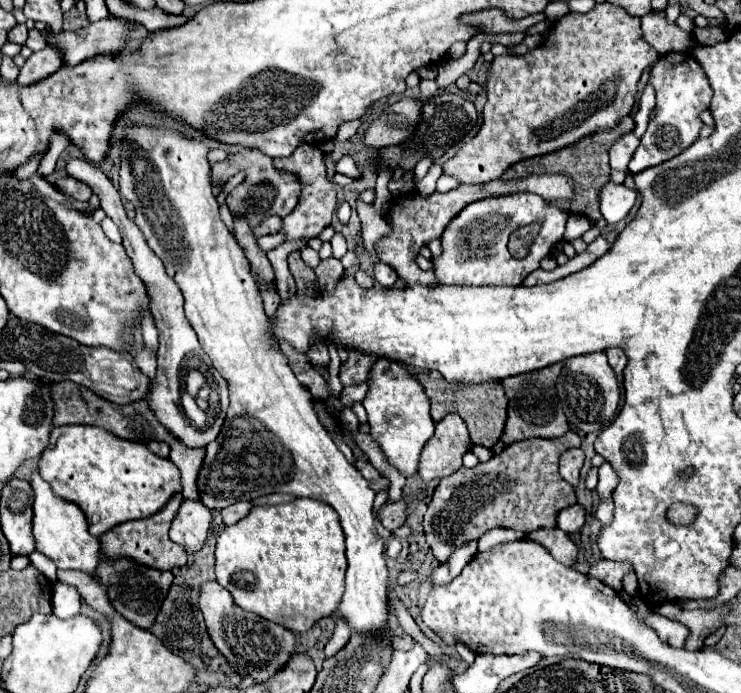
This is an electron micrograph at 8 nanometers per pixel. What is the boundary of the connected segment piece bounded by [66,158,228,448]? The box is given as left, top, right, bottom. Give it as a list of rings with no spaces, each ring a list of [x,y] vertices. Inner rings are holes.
[[[70,158],[66,162],[68,176],[88,184],[94,194],[100,198],[100,208],[116,222],[122,234],[122,244],[126,248],[128,258],[134,264],[134,272],[140,276],[144,286],[148,288],[148,298],[150,298],[150,312],[156,320],[158,332],[160,332],[160,348],[158,348],[158,370],[156,370],[156,380],[150,380],[148,386],[148,406],[154,408],[154,416],[164,424],[168,432],[172,432],[176,438],[182,440],[188,448],[204,448],[208,446],[220,432],[226,410],[228,410],[228,384],[226,380],[212,368],[212,362],[208,360],[206,352],[202,350],[194,328],[188,324],[188,318],[184,316],[184,298],[176,282],[166,274],[162,260],[148,248],[148,242],[144,240],[144,234],[132,220],[128,220],[126,210],[122,206],[122,198],[114,184],[106,178],[106,174],[94,166],[88,164],[84,158]],[[190,370],[200,370],[204,376],[206,384],[198,390],[198,394],[190,396],[186,394],[186,378]]]

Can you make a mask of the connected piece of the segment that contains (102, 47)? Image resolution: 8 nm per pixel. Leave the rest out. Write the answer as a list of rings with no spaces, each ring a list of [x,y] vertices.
[[[108,16],[96,24],[88,24],[74,32],[60,32],[48,38],[50,44],[58,46],[64,54],[64,64],[80,64],[82,60],[96,54],[118,52],[128,40],[130,28],[138,26],[132,20]]]

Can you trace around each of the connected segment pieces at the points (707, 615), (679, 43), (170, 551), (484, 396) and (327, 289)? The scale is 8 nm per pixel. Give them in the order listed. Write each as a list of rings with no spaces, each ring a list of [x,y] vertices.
[[[724,606],[712,610],[712,612],[704,612],[704,610],[682,610],[676,614],[676,622],[684,624],[686,628],[690,628],[690,636],[688,636],[688,644],[684,644],[684,650],[700,650],[702,648],[702,638],[706,638],[710,632],[714,632],[720,624],[724,624]]]
[[[652,10],[642,18],[644,38],[650,46],[654,46],[662,56],[672,50],[692,50],[694,34],[678,28],[678,24],[666,20],[666,12]]]
[[[176,496],[158,514],[154,514],[150,518],[142,518],[142,520],[122,522],[116,528],[104,532],[104,536],[100,536],[100,552],[106,558],[110,558],[110,560],[126,556],[126,558],[134,560],[136,564],[142,564],[142,566],[148,566],[148,568],[156,568],[156,570],[172,570],[174,566],[184,566],[186,564],[186,550],[180,548],[178,544],[174,544],[168,538],[170,522],[172,522],[172,518],[178,512],[180,502],[182,502],[182,496]]]
[[[432,370],[432,372],[424,372],[420,376],[416,376],[418,382],[424,386],[428,398],[432,400],[432,420],[440,422],[446,414],[460,414],[460,418],[466,422],[468,432],[470,432],[470,440],[472,444],[480,444],[486,448],[492,448],[504,430],[506,424],[506,394],[504,388],[500,386],[500,382],[488,382],[482,386],[464,386],[464,384],[448,384],[440,372]]]
[[[339,259],[322,260],[314,270],[323,294],[332,294],[336,282],[343,276],[344,268]]]

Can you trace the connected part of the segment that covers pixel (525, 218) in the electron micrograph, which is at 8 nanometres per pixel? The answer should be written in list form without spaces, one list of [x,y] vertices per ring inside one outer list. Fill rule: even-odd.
[[[516,192],[508,196],[484,198],[468,204],[456,218],[450,220],[442,234],[442,254],[432,258],[432,270],[440,284],[470,284],[470,286],[520,286],[524,276],[540,268],[540,260],[546,258],[552,246],[562,240],[568,214],[556,206],[548,206],[544,198],[530,192]],[[530,222],[542,222],[542,230],[530,246],[530,254],[524,260],[510,256],[506,244],[514,230]]]

